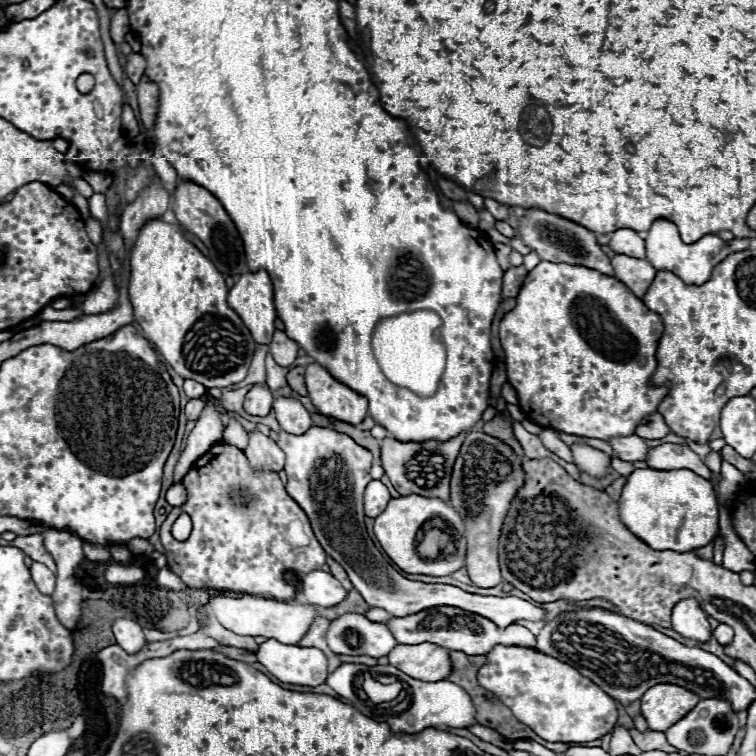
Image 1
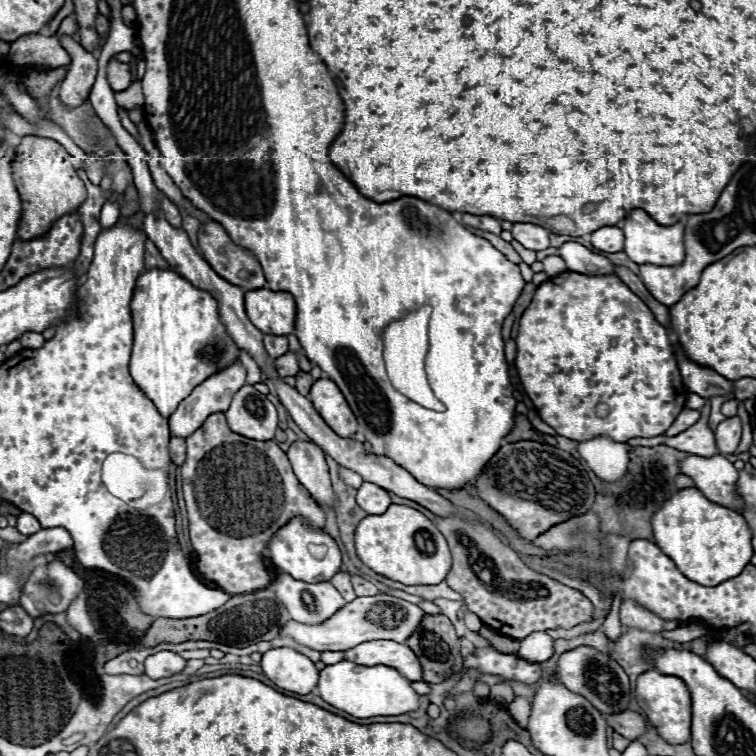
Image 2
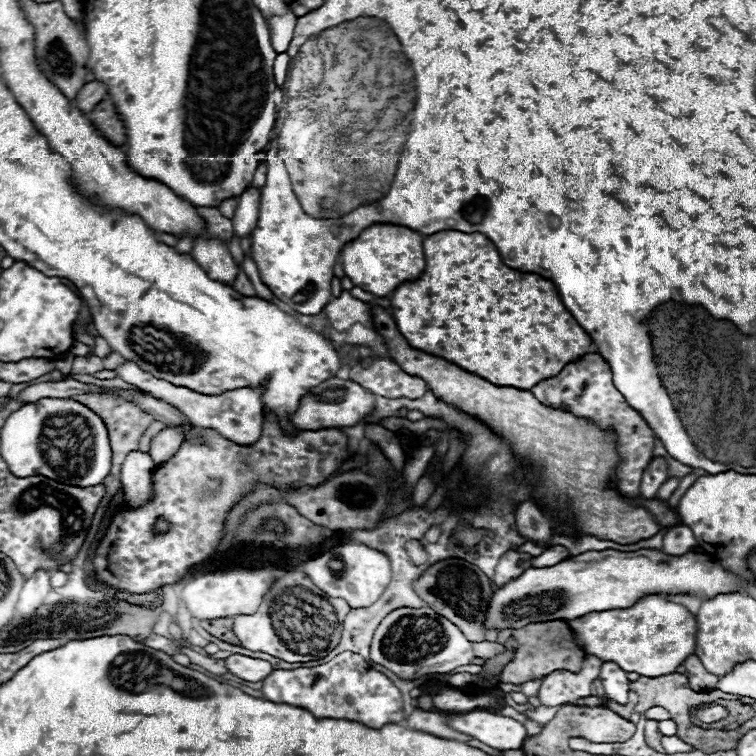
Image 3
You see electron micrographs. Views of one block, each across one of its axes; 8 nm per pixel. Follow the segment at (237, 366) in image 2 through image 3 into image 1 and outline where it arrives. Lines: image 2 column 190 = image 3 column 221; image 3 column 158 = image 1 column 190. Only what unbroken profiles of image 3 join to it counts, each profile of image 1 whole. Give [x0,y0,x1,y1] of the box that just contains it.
[184,380,206,398]

